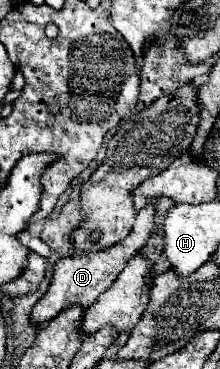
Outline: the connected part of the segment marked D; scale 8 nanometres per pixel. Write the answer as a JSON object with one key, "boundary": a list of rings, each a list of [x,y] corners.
{"boundary":[[[148,200],[146,208],[142,208],[136,214],[136,222],[134,228],[130,230],[130,234],[118,242],[116,246],[108,248],[108,250],[100,250],[100,252],[92,252],[92,254],[82,254],[82,256],[66,256],[60,258],[54,264],[54,272],[52,272],[52,280],[50,286],[46,290],[46,294],[36,302],[36,306],[32,308],[30,314],[30,324],[32,326],[42,326],[46,322],[50,322],[56,314],[60,314],[66,308],[72,306],[90,306],[92,302],[96,302],[96,298],[108,288],[112,286],[112,282],[118,278],[118,274],[124,270],[124,266],[132,260],[132,256],[146,246],[150,234],[154,228],[154,200]]]}

